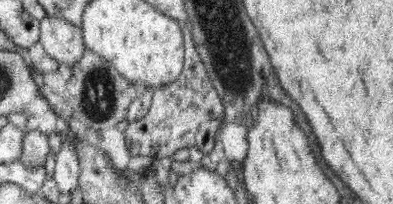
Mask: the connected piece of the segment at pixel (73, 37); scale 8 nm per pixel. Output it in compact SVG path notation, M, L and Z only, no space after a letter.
M45 16L40 20L40 42L45 53L57 62L75 65L83 56L82 28L59 16Z

